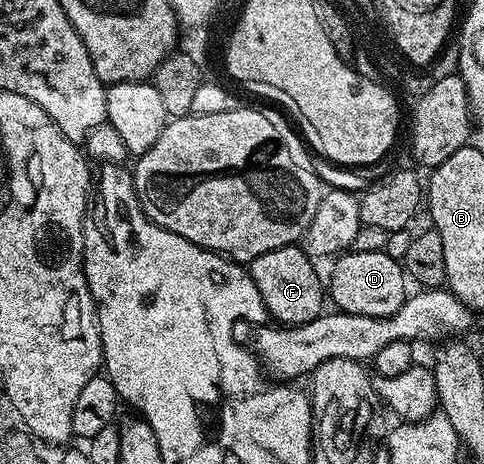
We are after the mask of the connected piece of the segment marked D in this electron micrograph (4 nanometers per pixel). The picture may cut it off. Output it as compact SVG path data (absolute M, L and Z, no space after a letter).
M349 250L335 260L332 280L327 280L326 291L337 303L341 312L352 311L355 315L366 317L386 317L401 307L406 298L404 283L406 272L401 260L387 255L386 251L358 252Z

